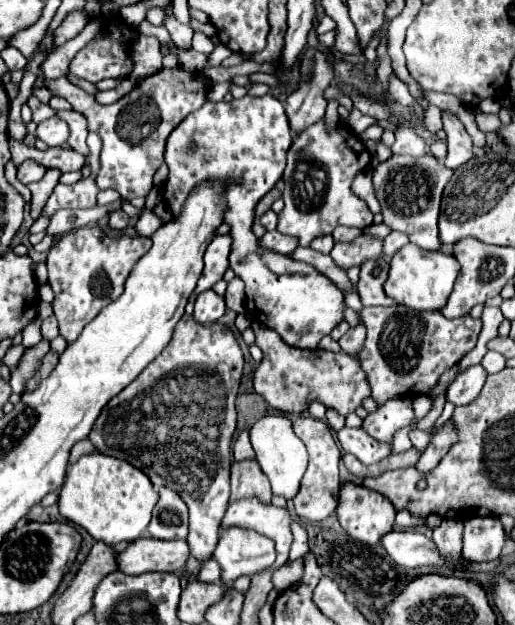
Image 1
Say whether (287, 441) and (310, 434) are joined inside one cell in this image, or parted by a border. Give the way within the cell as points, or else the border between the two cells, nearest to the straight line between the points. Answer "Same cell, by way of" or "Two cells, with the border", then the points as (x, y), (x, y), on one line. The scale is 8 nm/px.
Two cells, with the border (293, 422), (294, 433), (307, 447), (309, 455), (307, 471), (302, 477), (298, 494), (293, 502)

